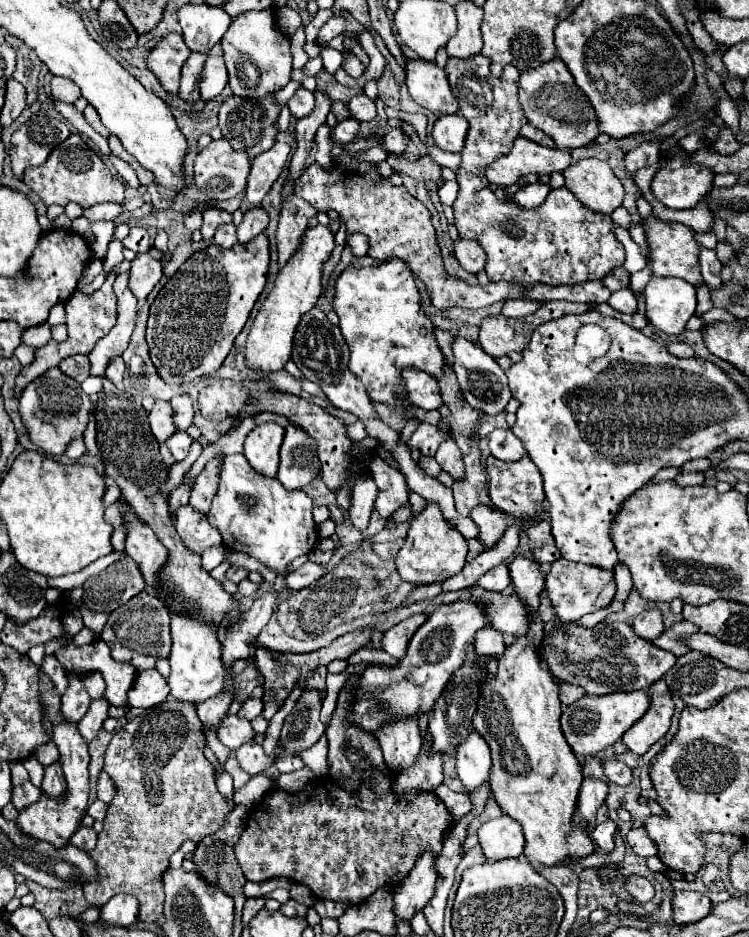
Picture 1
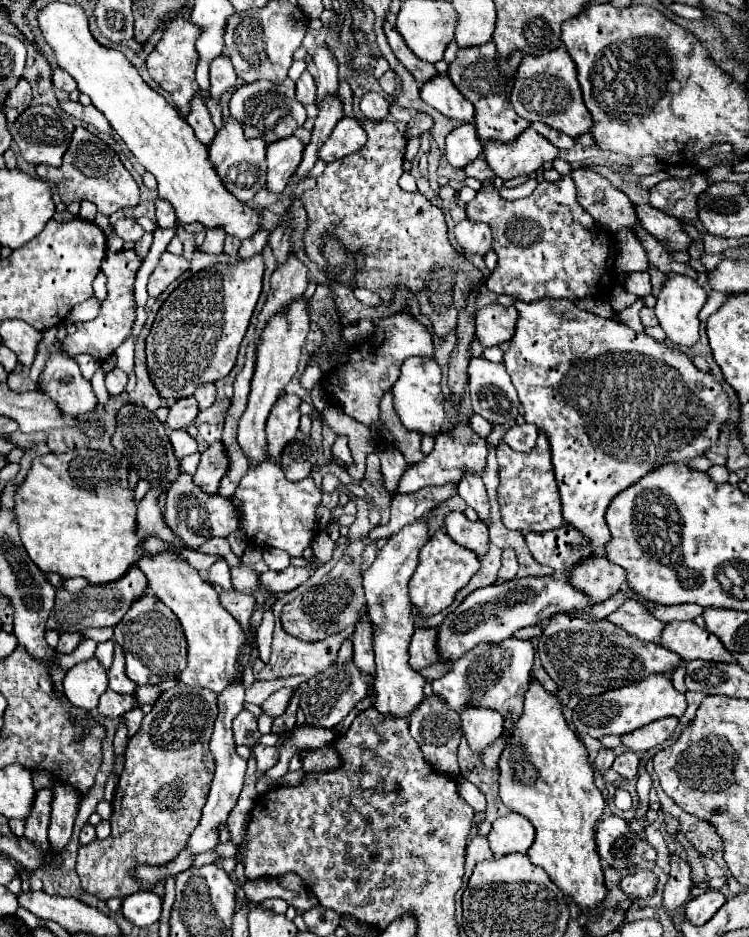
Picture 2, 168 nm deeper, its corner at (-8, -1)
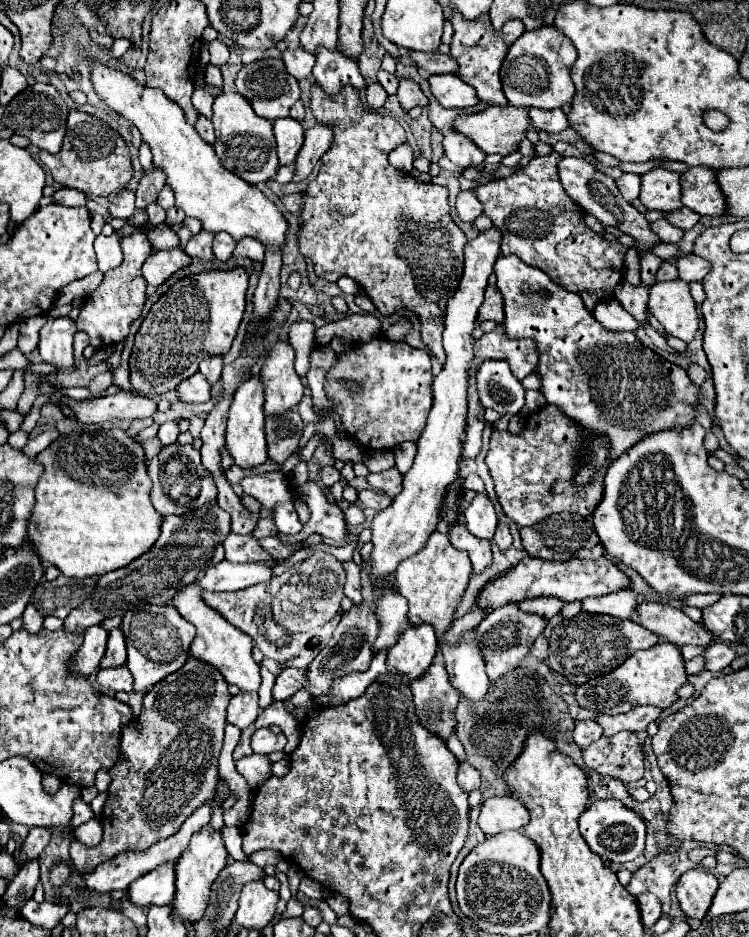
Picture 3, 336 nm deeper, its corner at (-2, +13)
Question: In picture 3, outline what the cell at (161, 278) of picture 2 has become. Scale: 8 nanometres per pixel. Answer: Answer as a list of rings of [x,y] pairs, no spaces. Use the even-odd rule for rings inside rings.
[[[169,248],[153,252],[143,264],[143,278],[151,286],[163,284],[173,272],[191,264],[191,256],[183,252],[183,248]]]

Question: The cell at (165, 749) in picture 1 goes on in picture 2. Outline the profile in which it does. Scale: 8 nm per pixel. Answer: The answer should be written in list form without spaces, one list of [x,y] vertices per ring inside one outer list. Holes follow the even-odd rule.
[[[177,684],[175,688],[165,690],[153,710],[143,718],[141,728],[135,736],[131,736],[125,752],[125,768],[117,782],[115,798],[113,798],[113,814],[111,814],[111,834],[105,840],[93,840],[79,848],[77,854],[77,876],[81,886],[97,896],[99,900],[109,900],[113,896],[125,898],[137,892],[137,884],[131,880],[129,870],[139,864],[161,866],[171,862],[185,842],[189,834],[197,828],[201,820],[201,810],[205,806],[205,798],[209,794],[209,786],[213,780],[215,762],[209,754],[209,738],[213,734],[213,722],[217,718],[217,694],[205,690],[201,686],[185,686]]]

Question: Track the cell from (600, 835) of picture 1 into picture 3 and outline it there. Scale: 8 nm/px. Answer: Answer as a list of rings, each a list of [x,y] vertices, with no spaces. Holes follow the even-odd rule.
[[[597,800],[579,818],[581,836],[605,862],[631,862],[641,856],[645,852],[645,830],[645,820],[633,810],[625,808],[619,800]]]

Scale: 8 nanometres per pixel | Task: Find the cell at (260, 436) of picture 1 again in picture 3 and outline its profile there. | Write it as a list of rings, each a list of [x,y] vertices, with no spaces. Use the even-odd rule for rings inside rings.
[[[277,342],[271,350],[271,356],[261,368],[265,382],[265,414],[277,416],[285,414],[301,402],[303,384],[297,372],[293,370],[295,352],[291,344]]]

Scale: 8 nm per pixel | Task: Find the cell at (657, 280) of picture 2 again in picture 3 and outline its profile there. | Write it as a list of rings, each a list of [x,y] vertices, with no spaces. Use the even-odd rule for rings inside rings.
[[[620,282],[615,287],[614,297],[619,303],[643,326],[649,323],[647,320],[647,309],[650,287],[641,284],[633,287],[627,282]],[[620,287],[620,290],[619,290]]]

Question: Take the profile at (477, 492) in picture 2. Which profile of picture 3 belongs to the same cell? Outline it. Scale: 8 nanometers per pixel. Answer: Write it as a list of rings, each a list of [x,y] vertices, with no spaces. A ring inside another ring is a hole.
[[[479,492],[473,498],[471,506],[465,512],[465,522],[467,522],[467,528],[471,534],[491,540],[495,526],[497,526],[497,516],[495,516],[491,500],[485,494]]]

